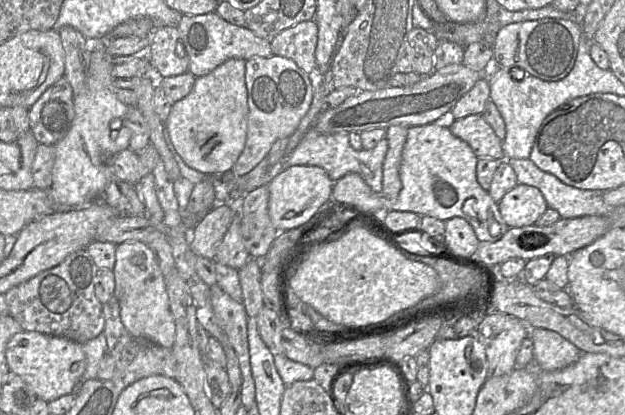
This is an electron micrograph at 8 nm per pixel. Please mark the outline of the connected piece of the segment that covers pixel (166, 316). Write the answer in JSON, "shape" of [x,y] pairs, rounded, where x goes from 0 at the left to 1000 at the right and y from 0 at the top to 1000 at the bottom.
{"shape":[[[200,581],[186,588],[182,713],[192,737],[192,769],[198,788],[216,812],[229,812],[274,839],[280,822],[280,778],[272,749],[264,670],[253,631],[235,588],[224,581]]]}

